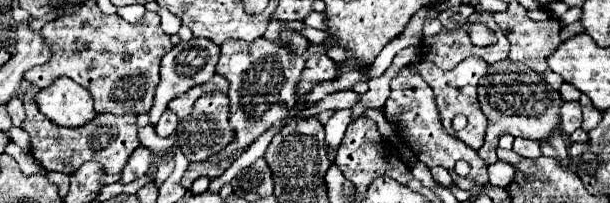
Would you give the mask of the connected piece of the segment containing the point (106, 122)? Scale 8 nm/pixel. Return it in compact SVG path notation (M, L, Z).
M31 85L23 93L23 103L27 109L27 117L21 123L21 129L25 129L31 135L31 153L33 157L47 169L47 171L59 171L59 173L75 173L75 161L99 161L105 169L105 173L115 175L121 173L127 165L131 153L139 147L137 139L137 117L135 115L95 115L91 123L69 129L53 125L43 113L39 111L35 103L35 95L41 89Z

